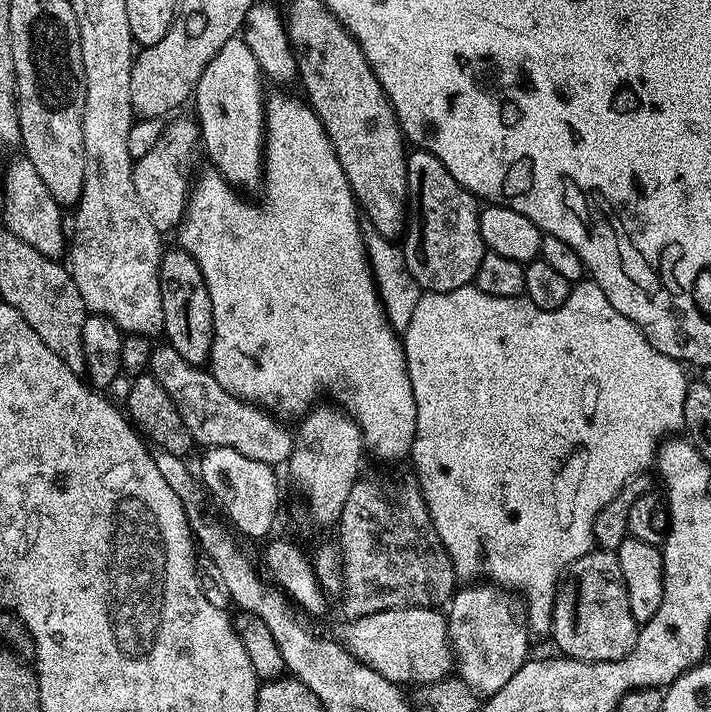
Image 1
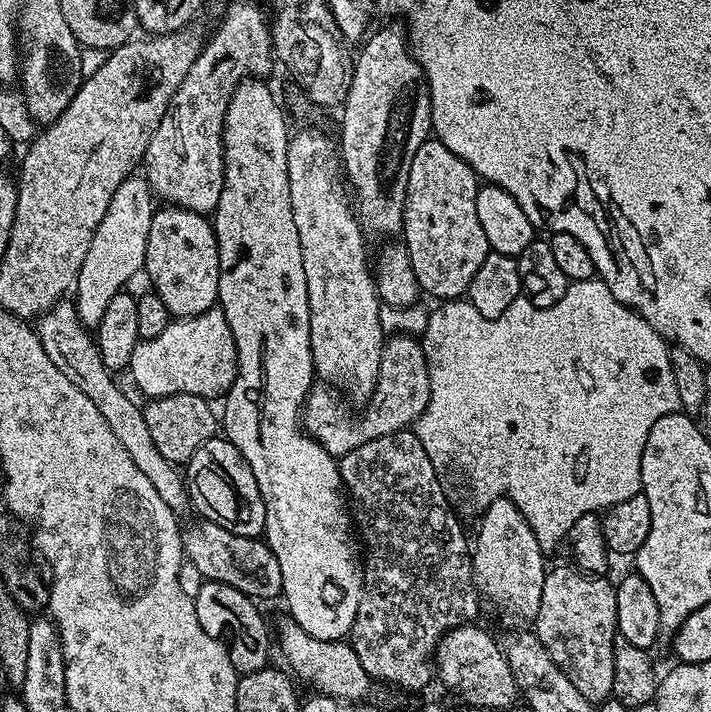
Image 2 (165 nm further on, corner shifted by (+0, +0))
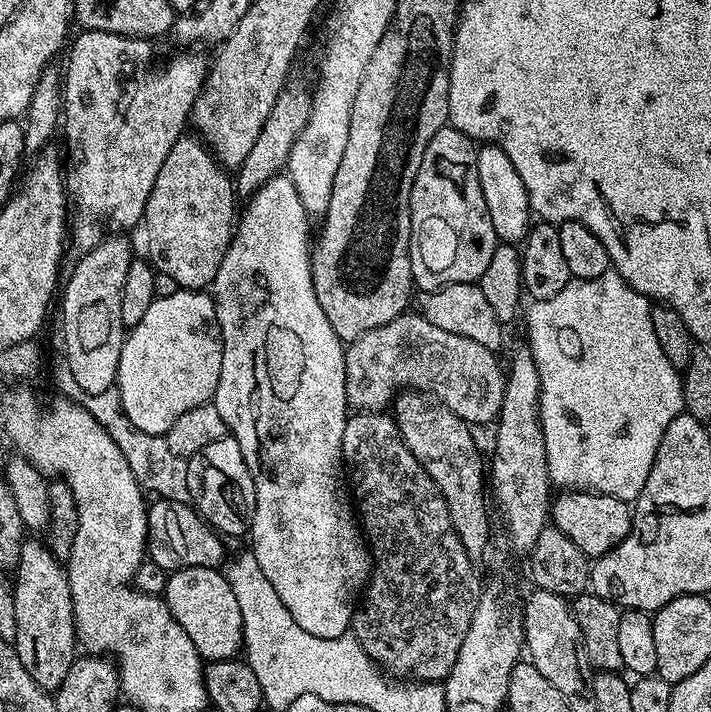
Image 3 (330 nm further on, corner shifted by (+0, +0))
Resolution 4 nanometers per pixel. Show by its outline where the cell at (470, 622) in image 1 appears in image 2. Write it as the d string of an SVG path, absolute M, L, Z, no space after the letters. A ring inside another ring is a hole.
M501 498L490 502L483 512L471 551L472 582L483 597L518 616L535 619L548 573L547 567L544 568L545 551L530 522L526 522L522 510L518 510L514 502Z

